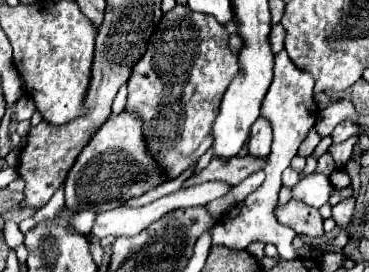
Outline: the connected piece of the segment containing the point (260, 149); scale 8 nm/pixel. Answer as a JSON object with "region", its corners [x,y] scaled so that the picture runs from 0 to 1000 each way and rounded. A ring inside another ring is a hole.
{"region":[[[696,434],[675,493],[675,566],[680,574],[724,574],[734,544],[734,485],[729,449],[718,434]]]}

